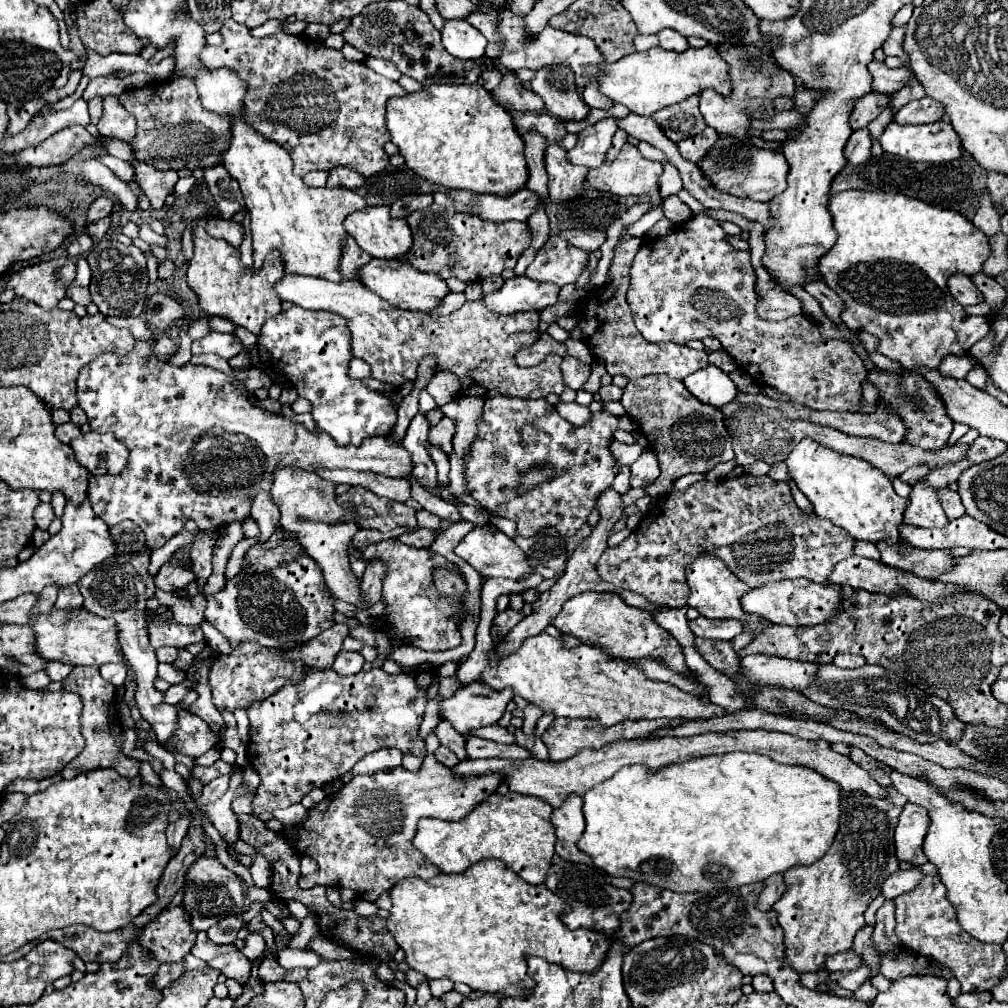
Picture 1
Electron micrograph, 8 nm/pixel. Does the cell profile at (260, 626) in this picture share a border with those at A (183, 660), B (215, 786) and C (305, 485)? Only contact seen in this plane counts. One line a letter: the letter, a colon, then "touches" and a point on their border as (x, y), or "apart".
A: apart
B: apart
C: touches (321, 572)

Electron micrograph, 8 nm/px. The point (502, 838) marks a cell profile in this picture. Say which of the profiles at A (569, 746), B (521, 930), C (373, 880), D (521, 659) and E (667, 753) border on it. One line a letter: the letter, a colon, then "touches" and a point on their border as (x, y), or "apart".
A: apart
B: touches (503, 864)
C: touches (443, 820)
D: apart
E: touches (526, 795)

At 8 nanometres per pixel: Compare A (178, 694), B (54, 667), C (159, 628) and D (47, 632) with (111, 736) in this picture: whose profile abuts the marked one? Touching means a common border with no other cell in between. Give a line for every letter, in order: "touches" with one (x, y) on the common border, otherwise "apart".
A: apart
B: touches (69, 674)
C: apart
D: touches (86, 665)

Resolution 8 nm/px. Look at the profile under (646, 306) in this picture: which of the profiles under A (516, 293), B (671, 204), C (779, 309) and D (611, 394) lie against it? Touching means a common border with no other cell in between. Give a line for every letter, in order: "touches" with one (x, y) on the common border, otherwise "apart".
A: apart
B: touches (685, 221)
C: touches (771, 319)
D: apart

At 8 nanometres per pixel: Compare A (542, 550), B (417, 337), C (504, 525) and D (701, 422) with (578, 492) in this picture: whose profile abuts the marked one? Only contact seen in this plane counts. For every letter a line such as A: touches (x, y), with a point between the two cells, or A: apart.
A: touches (543, 527)
B: touches (515, 396)
C: touches (506, 518)
D: touches (632, 421)

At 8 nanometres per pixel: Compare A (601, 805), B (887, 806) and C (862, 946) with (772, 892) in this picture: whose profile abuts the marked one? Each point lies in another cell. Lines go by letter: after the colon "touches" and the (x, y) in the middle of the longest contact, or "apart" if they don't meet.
A: touches (773, 874)
B: touches (783, 893)
C: apart

